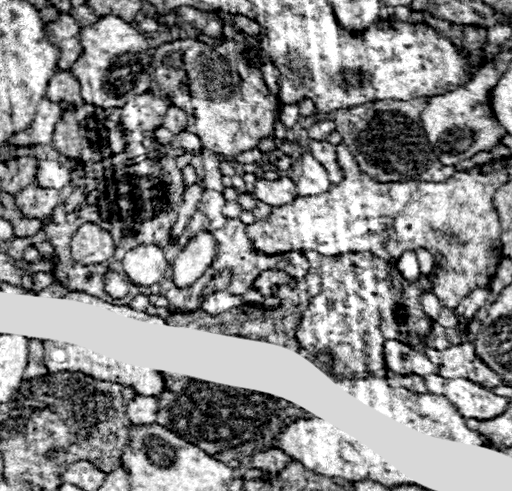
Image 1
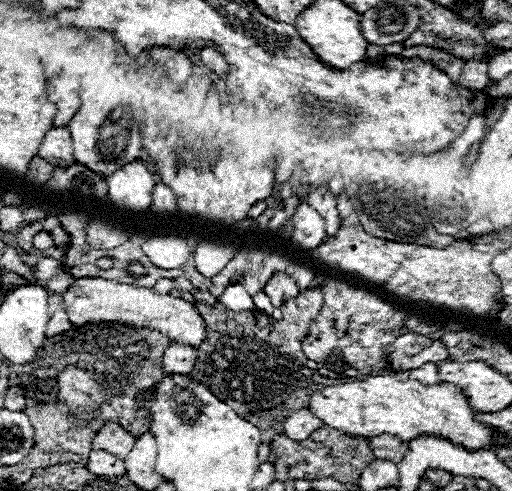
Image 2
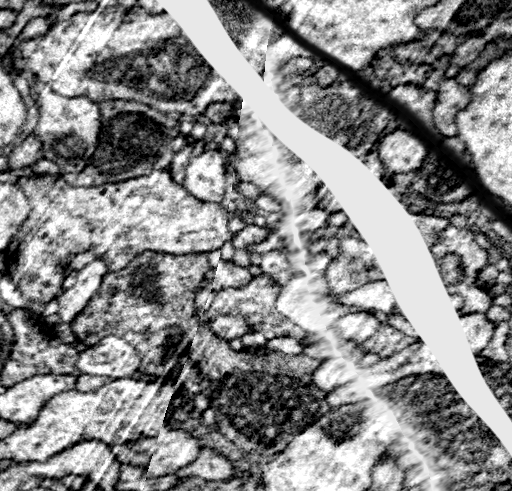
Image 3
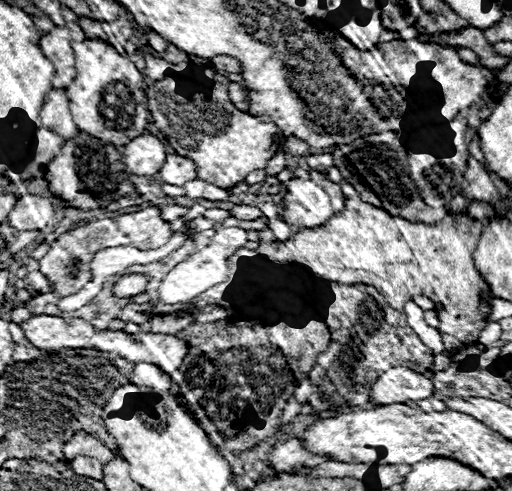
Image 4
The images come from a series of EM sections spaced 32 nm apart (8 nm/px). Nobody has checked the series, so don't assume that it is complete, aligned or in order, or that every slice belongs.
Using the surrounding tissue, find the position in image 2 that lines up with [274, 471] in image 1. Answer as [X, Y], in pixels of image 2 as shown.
[302, 432]

